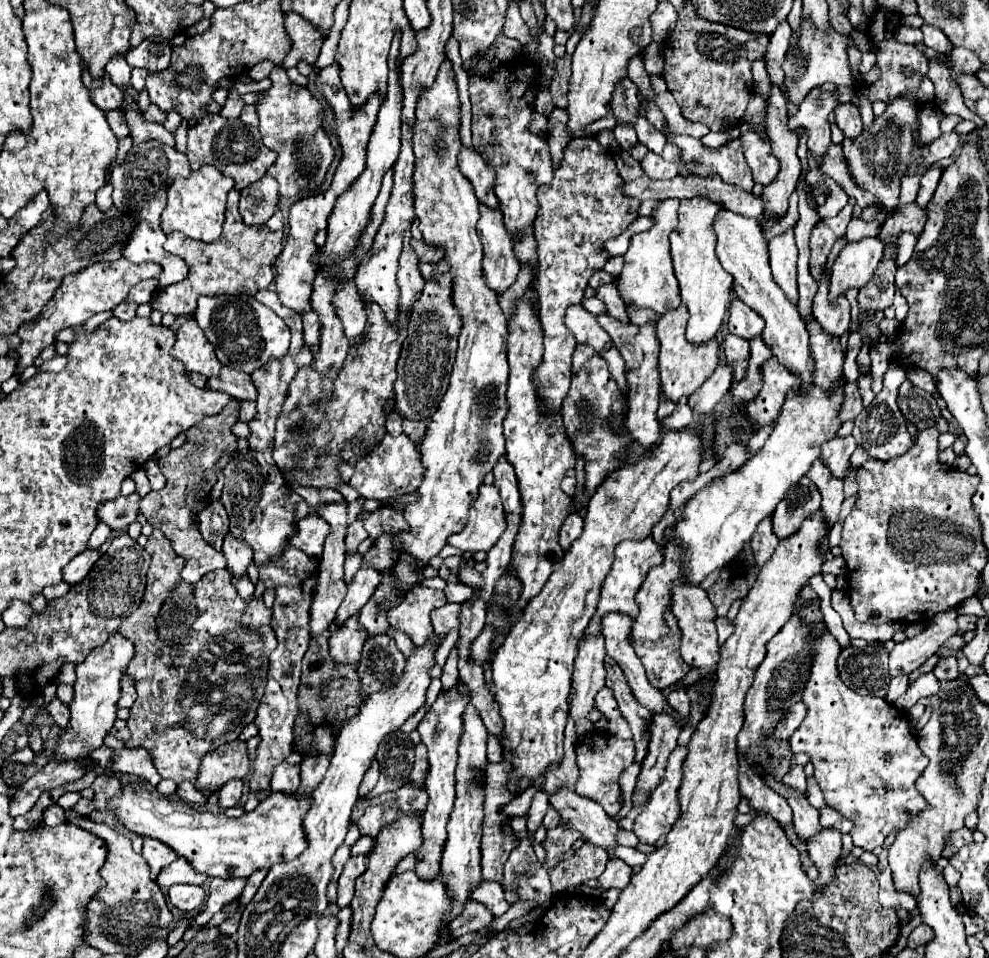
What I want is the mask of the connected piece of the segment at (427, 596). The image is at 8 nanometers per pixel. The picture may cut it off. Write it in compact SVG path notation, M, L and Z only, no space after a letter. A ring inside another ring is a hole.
M418 584L414 586L414 590L410 590L410 594L406 594L404 600L406 602L388 611L388 622L392 628L408 634L416 646L424 646L426 640L432 636L430 612L444 606L446 596L442 590Z

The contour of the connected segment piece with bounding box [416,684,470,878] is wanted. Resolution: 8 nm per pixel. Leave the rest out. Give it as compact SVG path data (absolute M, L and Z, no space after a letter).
M458 684L452 686L450 690L440 690L436 702L426 712L422 722L418 724L418 732L422 736L422 742L428 748L428 762L430 762L430 770L428 770L428 778L426 778L426 792L430 796L430 800L428 800L428 806L426 806L424 818L422 818L424 846L420 852L416 852L416 856L420 860L416 864L416 872L420 878L434 878L434 874L438 874L438 870L440 870L440 856L442 856L444 842L446 842L446 822L448 822L452 802L456 796L454 770L458 764L458 742L460 742L460 736L464 730L462 714L468 704L470 704L470 698L458 690Z

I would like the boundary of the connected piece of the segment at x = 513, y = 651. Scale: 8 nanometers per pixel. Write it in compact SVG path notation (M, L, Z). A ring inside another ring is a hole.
M692 430L686 432L666 432L658 446L646 452L638 462L622 466L606 476L606 480L596 488L594 498L590 498L584 516L584 530L572 542L570 550L564 554L562 562L554 564L554 572L548 578L542 594L530 600L526 606L526 614L512 626L502 646L496 650L492 660L494 672L494 690L496 702L500 704L500 716L504 720L502 728L502 756L512 764L512 772L508 778L508 788L520 794L520 780L528 778L534 782L544 776L546 770L564 758L564 728L568 722L568 694L570 694L570 678L572 678L572 662L576 658L576 638L582 636L590 618L596 612L602 582L612 570L614 550L622 540L642 540L650 536L652 526L664 516L670 508L670 492L684 480L694 480L698 476L698 466L702 460L700 436Z

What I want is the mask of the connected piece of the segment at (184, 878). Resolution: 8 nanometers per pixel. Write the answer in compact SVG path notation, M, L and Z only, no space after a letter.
M178 856L170 866L162 868L156 882L162 888L170 888L172 884L204 884L206 882L206 874L196 872L190 862L186 862L186 858Z

